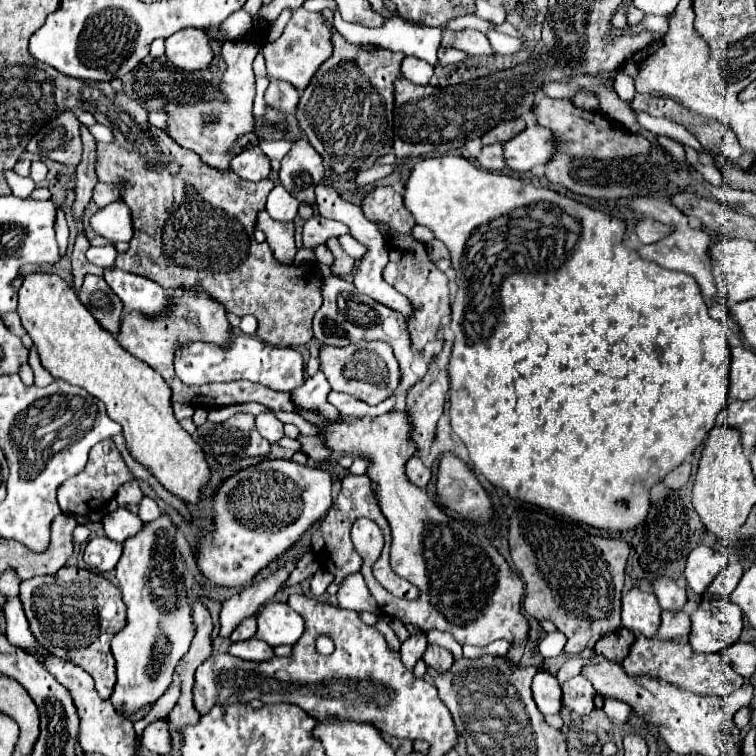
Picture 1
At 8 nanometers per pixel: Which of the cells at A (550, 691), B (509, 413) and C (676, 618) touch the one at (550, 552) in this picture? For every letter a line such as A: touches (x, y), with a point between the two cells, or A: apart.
A: apart
B: touches (552, 511)
C: apart

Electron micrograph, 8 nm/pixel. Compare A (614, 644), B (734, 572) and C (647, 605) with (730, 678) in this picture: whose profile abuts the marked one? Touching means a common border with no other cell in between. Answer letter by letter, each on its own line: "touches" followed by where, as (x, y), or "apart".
A: touches (629, 650)
B: apart
C: touches (644, 636)

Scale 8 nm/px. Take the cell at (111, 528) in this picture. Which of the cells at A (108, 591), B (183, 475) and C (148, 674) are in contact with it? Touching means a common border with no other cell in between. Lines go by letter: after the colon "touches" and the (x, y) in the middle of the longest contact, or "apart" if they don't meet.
A: apart
B: apart
C: touches (136, 534)

